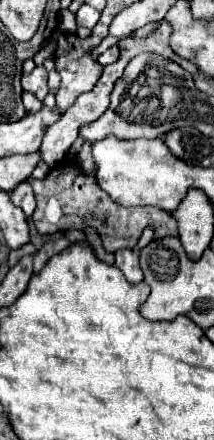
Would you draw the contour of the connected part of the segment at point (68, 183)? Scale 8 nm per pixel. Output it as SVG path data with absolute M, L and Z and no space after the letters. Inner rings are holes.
M65 160L57 164L43 180L31 180L35 196L37 196L37 208L33 214L33 224L41 234L53 234L57 230L69 230L69 228L85 228L85 226L95 226L101 234L103 246L107 252L117 252L121 248L133 248L143 232L145 226L155 224L157 236L169 236L177 234L177 222L171 218L169 212L155 208L155 206L121 206L109 198L97 184L93 176L83 174L81 166L73 160ZM55 196L61 204L61 220L57 224L51 224L45 220L45 206L49 198Z

